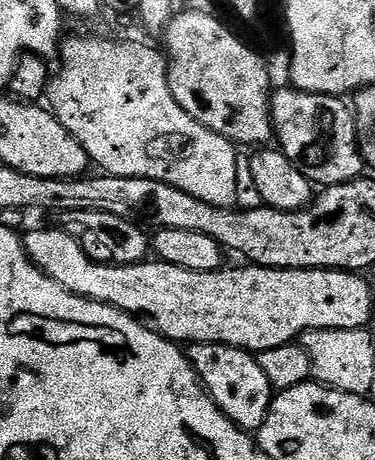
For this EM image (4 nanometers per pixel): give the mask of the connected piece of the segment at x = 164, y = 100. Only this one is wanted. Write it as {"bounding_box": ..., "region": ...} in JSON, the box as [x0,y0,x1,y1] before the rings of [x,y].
{"bounding_box":[48,35,239,208],"region":[[[82,35],[79,39],[63,38],[60,44],[60,56],[62,55],[62,68],[57,68],[56,74],[51,78],[48,88],[49,110],[58,118],[60,125],[80,141],[84,153],[92,160],[93,166],[99,172],[107,175],[114,175],[117,179],[120,177],[144,177],[145,179],[155,179],[164,181],[176,189],[184,189],[184,193],[192,193],[192,197],[200,197],[200,201],[208,201],[208,205],[213,207],[233,208],[238,199],[238,151],[239,148],[230,140],[218,135],[212,129],[200,125],[192,116],[182,108],[172,97],[170,82],[166,76],[168,60],[161,50],[154,47],[145,47],[142,43],[117,43],[114,39],[93,39],[90,35]]]}

